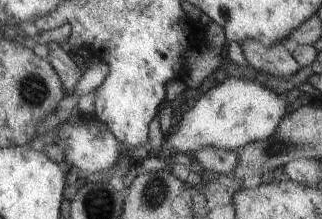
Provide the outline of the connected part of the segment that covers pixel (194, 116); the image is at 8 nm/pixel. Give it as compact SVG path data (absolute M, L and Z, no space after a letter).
M237 77L224 79L208 93L204 93L187 111L176 129L168 137L168 147L176 153L192 153L207 146L223 150L237 150L250 142L270 137L284 117L290 100L274 93L266 86Z

